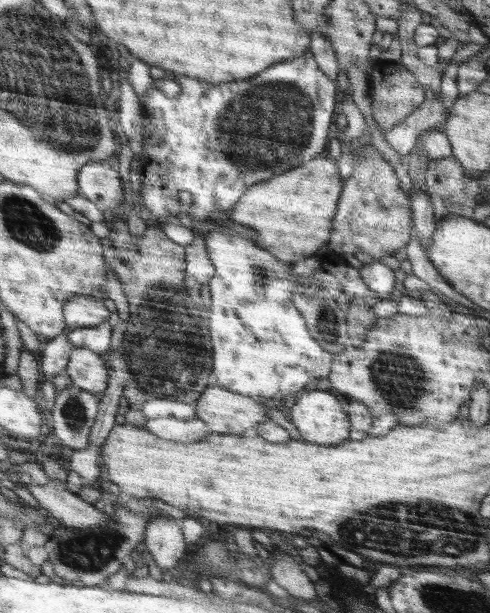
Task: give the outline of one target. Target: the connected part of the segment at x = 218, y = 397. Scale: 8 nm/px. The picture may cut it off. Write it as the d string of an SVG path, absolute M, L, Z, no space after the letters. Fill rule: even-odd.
M220 386L207 387L203 390L202 397L199 397L193 405L196 417L205 422L215 434L237 434L242 435L247 429L257 426L259 422L269 421L265 413L263 402L254 401L251 397L233 393Z

